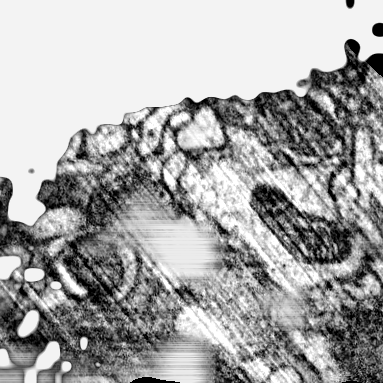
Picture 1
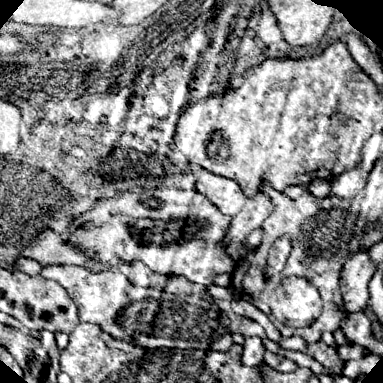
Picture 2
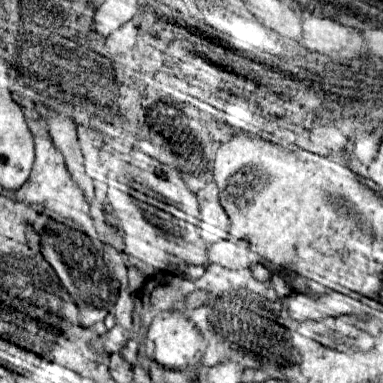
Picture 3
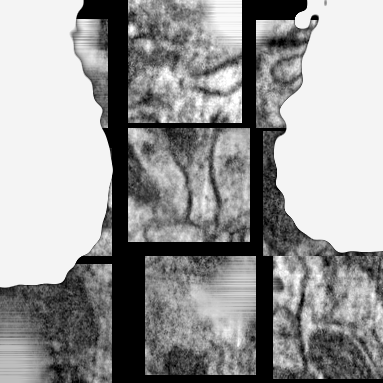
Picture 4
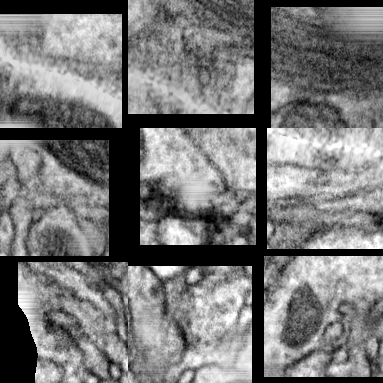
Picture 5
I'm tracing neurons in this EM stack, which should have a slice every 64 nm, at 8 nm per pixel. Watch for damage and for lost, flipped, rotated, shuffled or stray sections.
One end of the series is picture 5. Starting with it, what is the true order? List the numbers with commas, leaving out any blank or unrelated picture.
5, 1, 4, 2, 3

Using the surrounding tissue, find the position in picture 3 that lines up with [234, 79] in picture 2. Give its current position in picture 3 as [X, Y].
[305, 152]

